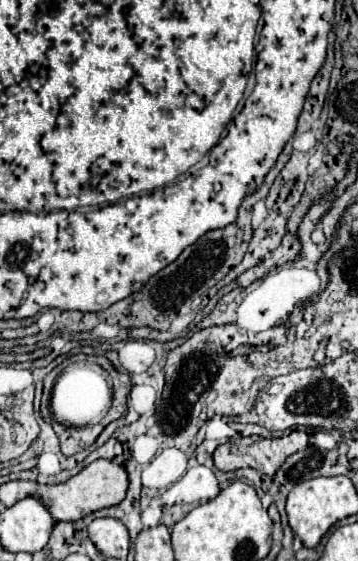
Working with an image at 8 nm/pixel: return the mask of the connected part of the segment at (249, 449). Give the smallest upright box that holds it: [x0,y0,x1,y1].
[213,430,307,477]

